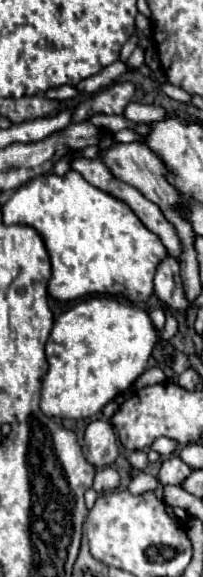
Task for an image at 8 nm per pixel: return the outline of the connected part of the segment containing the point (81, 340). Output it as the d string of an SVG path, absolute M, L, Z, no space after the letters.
M112 297L76 303L56 319L48 337L46 359L50 367L42 379L40 409L48 417L86 419L96 415L146 371L156 341L158 331L142 307Z

